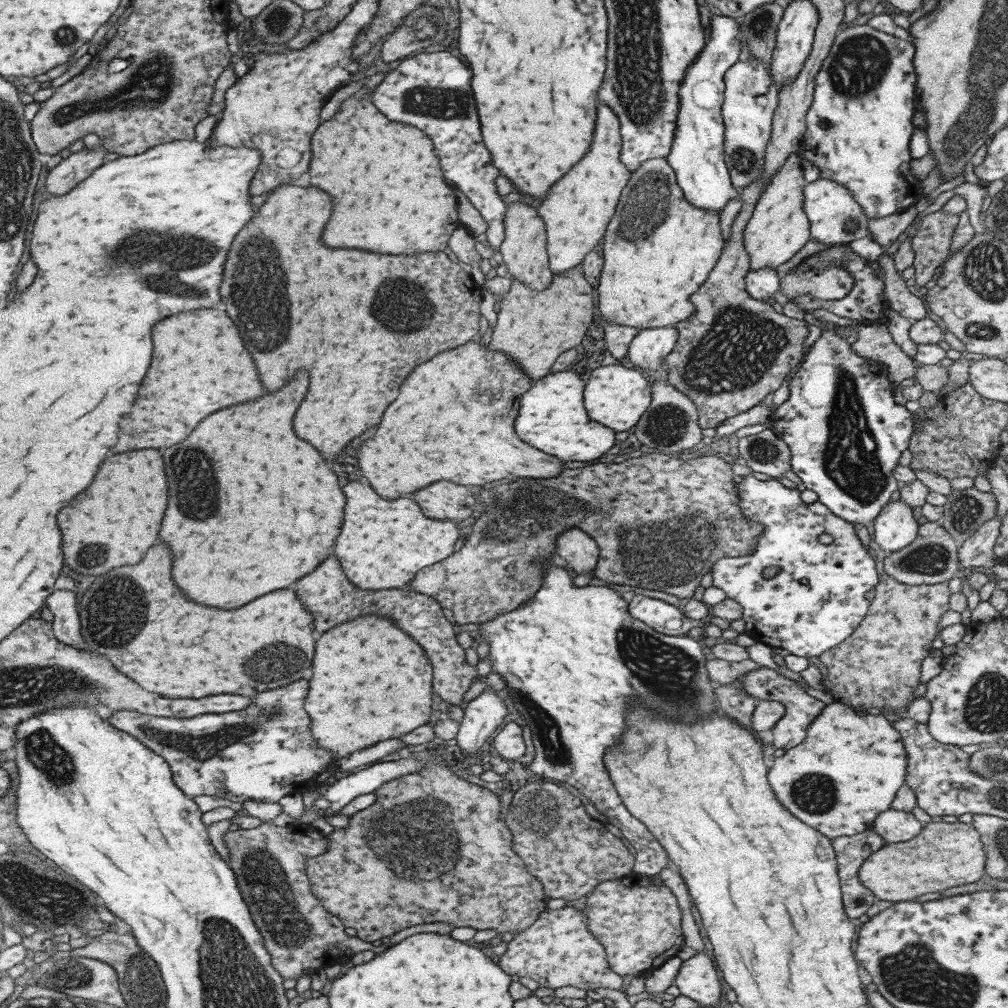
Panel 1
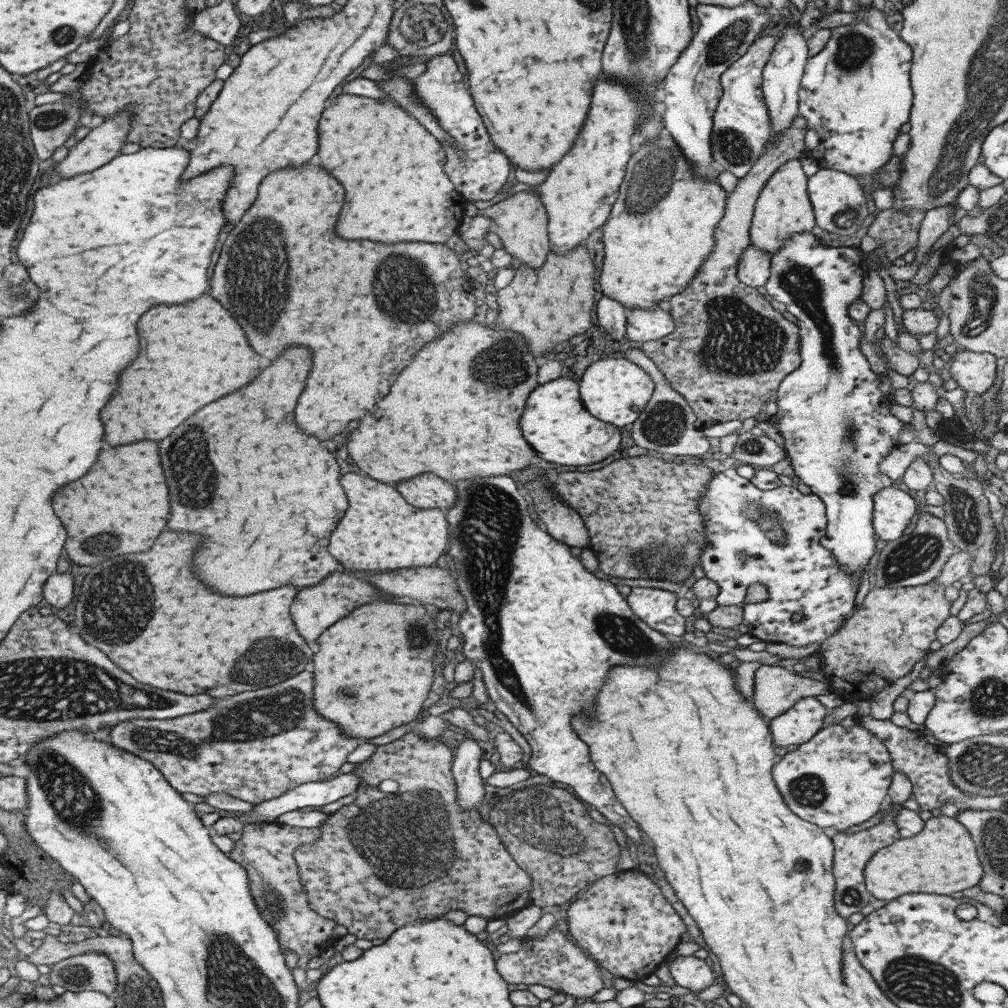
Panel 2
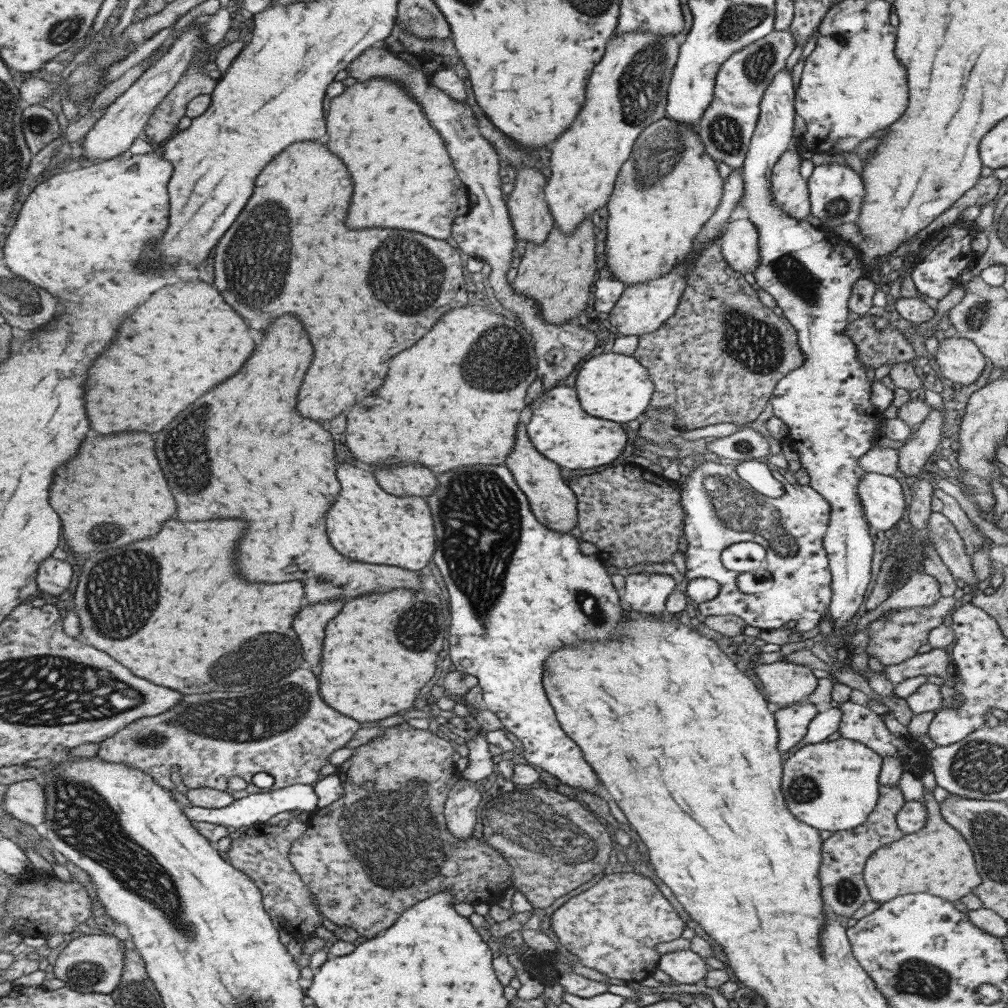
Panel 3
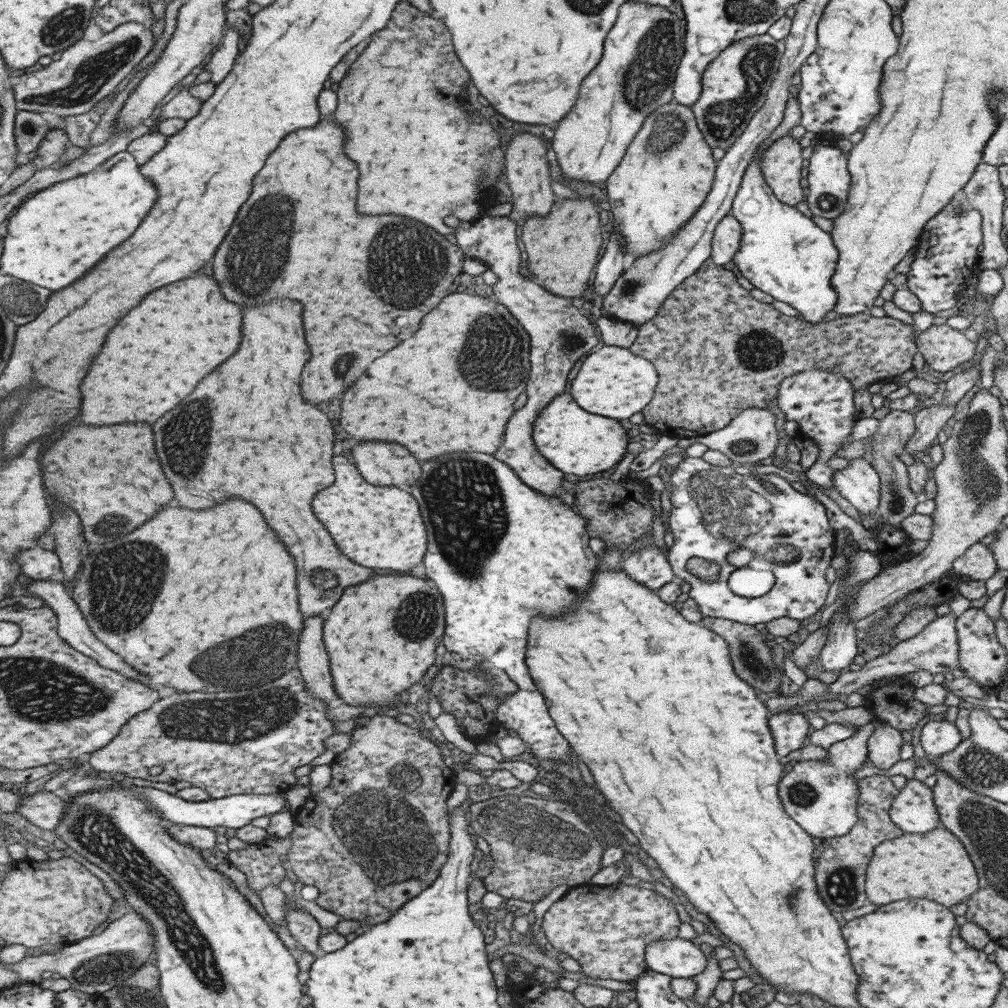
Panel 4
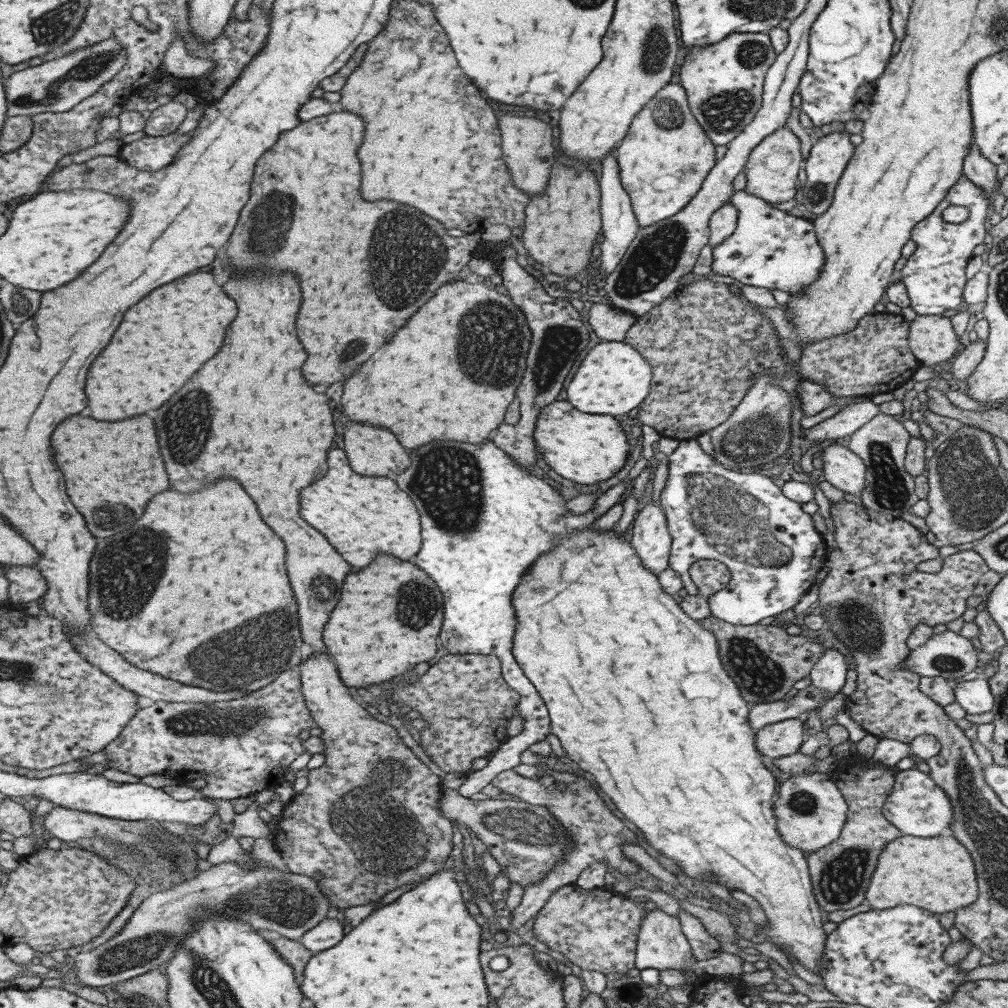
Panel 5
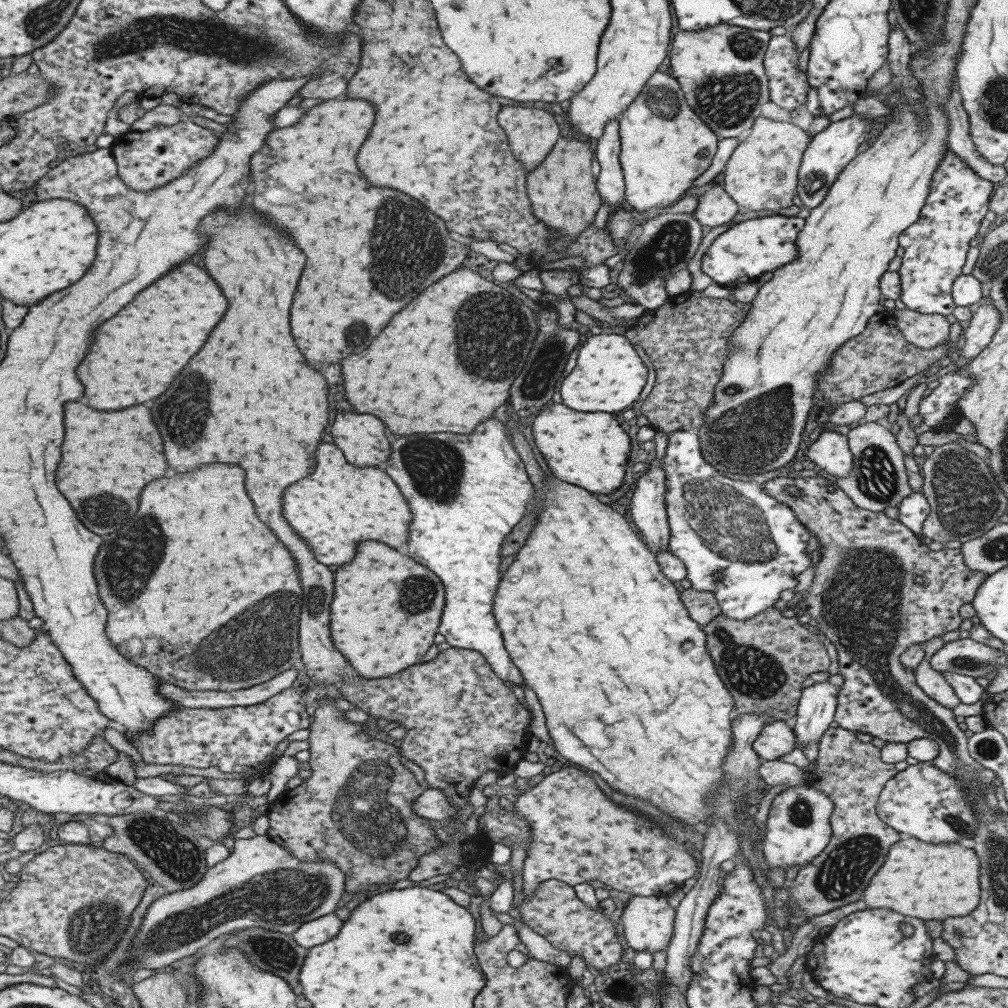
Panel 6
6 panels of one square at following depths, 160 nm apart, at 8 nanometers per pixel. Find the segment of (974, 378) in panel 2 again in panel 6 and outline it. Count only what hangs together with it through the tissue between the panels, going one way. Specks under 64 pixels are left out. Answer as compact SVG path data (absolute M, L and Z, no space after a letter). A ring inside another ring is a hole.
M908 309L889 313L904 339L919 349L932 349L948 338L949 322L941 314L919 314Z

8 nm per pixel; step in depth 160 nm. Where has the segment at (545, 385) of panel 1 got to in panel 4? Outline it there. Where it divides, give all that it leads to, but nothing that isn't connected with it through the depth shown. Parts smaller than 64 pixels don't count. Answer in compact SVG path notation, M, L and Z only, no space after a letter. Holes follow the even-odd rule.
M561 394L541 410L539 418L535 418L533 442L540 455L547 458L553 468L563 474L589 476L609 470L622 459L629 441L625 431L626 428L619 425L618 420L587 414L571 400L569 394Z

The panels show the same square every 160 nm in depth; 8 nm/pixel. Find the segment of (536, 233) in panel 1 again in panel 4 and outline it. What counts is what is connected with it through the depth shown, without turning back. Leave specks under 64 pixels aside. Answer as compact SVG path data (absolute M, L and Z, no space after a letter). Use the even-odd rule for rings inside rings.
M515 132L507 141L504 150L504 175L513 198L513 207L507 215L512 221L519 219L524 221L529 215L544 217L555 199L551 191L549 168L545 159L547 152L545 144L541 137L527 132Z

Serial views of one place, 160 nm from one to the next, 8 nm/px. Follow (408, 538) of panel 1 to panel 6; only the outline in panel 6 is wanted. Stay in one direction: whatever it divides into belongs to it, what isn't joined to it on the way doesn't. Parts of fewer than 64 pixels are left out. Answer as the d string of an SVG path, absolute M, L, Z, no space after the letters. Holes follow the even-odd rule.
M321 444L317 468L313 476L287 488L283 500L285 518L297 534L301 534L323 564L347 564L357 554L361 540L387 542L389 546L403 546L407 538L407 524L411 520L409 506L383 470L359 468L345 460L343 450L335 444Z

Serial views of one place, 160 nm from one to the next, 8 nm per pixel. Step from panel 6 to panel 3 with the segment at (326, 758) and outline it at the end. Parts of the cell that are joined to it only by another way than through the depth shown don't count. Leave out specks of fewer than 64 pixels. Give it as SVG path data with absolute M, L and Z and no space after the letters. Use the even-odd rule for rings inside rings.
M328 600L311 604L306 602L302 612L295 617L294 628L304 648L304 656L312 666L321 664L323 658L323 642L325 642L325 626L343 610L343 600ZM406 722L397 724L387 728L381 736L369 740L367 744L359 746L353 750L352 757L344 762L344 767L337 774L341 777L343 787L345 787L345 796L335 804L331 803L327 808L317 807L312 811L312 815L308 818L308 828L300 836L292 846L290 854L291 863L295 869L302 875L303 882L311 889L315 902L319 906L320 912L336 926L347 926L354 929L359 936L366 939L373 938L394 924L395 920L401 916L403 912L413 906L416 902L422 901L424 898L431 896L433 893L449 889L452 892L452 903L469 902L473 905L479 903L497 904L499 896L499 882L507 882L510 884L510 871L507 867L507 861L501 857L499 851L495 851L491 846L487 846L486 842L474 839L470 836L467 840L454 840L454 836L447 830L444 814L444 803L448 796L448 791L453 787L453 783L459 777L455 768L455 753L451 744L441 738L437 738L435 734L431 734L428 730L417 730L411 728ZM365 782L373 783L371 790L363 790L361 784Z

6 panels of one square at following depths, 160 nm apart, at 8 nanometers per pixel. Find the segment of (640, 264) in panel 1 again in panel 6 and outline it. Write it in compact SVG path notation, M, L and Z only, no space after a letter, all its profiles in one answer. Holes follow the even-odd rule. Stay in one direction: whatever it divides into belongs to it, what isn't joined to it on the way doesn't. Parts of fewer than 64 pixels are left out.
M655 71L643 85L641 92L618 116L620 151L618 159L624 180L624 200L634 213L663 212L679 200L691 182L710 165L719 138L691 110L686 103L678 82L665 72Z

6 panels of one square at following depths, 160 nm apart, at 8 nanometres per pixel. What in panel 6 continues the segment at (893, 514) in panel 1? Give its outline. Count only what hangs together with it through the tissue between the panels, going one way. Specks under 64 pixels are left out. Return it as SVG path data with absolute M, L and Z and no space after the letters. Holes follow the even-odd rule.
M827 428L807 447L805 458L837 478L846 477L853 465L846 436Z

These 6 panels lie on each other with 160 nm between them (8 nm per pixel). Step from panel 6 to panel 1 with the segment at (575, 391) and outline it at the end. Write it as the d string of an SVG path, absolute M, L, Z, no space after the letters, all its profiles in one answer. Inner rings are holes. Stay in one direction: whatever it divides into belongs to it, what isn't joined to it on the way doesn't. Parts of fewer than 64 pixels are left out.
M618 362L591 370L591 376L583 390L583 406L587 410L587 416L615 433L635 426L649 403L650 385L647 378L637 368L626 368Z

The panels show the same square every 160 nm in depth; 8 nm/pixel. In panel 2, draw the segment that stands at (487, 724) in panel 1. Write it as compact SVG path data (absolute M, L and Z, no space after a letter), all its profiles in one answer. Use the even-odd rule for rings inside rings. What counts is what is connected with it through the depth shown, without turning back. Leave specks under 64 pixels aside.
M457 737L453 748L451 774L457 793L456 805L460 810L471 810L483 800L483 781L478 775L482 750L471 738Z

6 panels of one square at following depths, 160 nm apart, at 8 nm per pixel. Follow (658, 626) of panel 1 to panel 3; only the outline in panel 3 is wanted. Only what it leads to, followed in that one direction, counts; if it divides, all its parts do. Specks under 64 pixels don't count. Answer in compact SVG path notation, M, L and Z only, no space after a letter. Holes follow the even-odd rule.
M637 573L624 576L620 602L641 615L669 618L664 607L668 594L675 589L673 578L667 574Z

